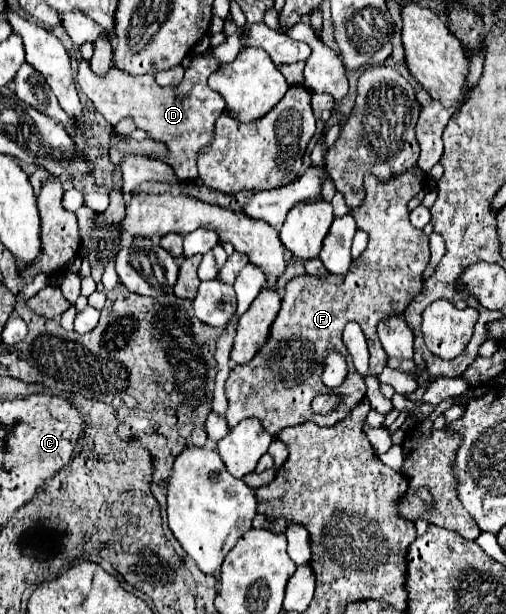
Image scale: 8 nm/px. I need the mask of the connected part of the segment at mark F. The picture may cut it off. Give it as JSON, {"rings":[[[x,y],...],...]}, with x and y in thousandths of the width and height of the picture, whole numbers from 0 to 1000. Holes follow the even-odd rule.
{"rings":[[[812,272],[808,279],[765,295],[753,295],[733,282],[721,285],[721,324],[706,340],[694,344],[694,350],[706,360],[706,373],[729,379],[725,406],[706,422],[698,422],[686,451],[595,448],[567,461],[551,513],[540,523],[532,542],[532,555],[500,588],[492,588],[488,594],[464,594],[445,624],[445,643],[453,653],[445,682],[453,699],[460,699],[488,679],[512,682],[528,705],[536,705],[540,712],[543,705],[551,705],[551,699],[603,686],[623,686],[634,695],[654,695],[686,679],[686,669],[694,669],[709,653],[717,653],[725,630],[717,614],[698,598],[674,542],[686,523],[709,526],[729,555],[729,607],[749,611],[761,601],[765,575],[749,562],[741,529],[781,507],[785,513],[792,513],[816,490],[816,484],[832,477],[840,458],[836,445],[852,419],[844,383],[812,366],[804,344],[804,327],[824,318],[836,301],[840,282],[828,272]],[[646,568],[678,575],[690,594],[686,621],[670,634],[650,634],[630,621],[630,607],[638,604],[638,575],[646,575]],[[650,637],[662,637],[678,650],[690,650],[690,663],[662,663],[646,676],[619,673],[619,647]]]}

